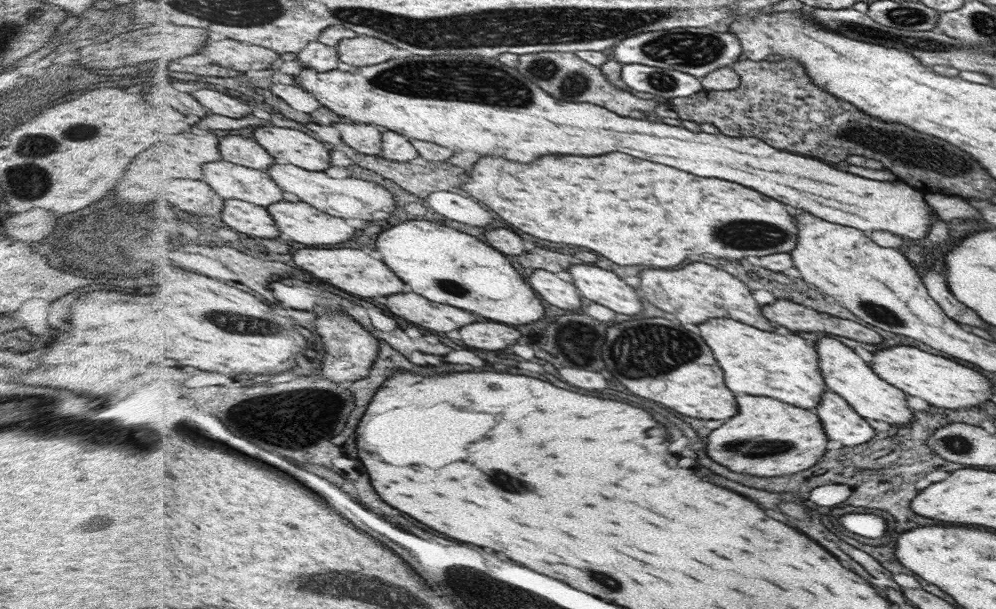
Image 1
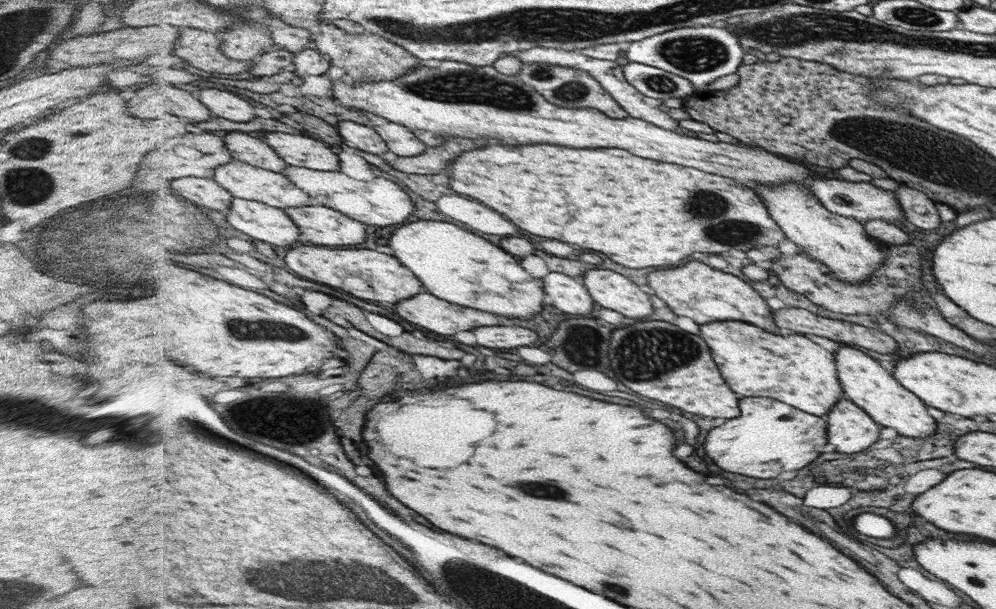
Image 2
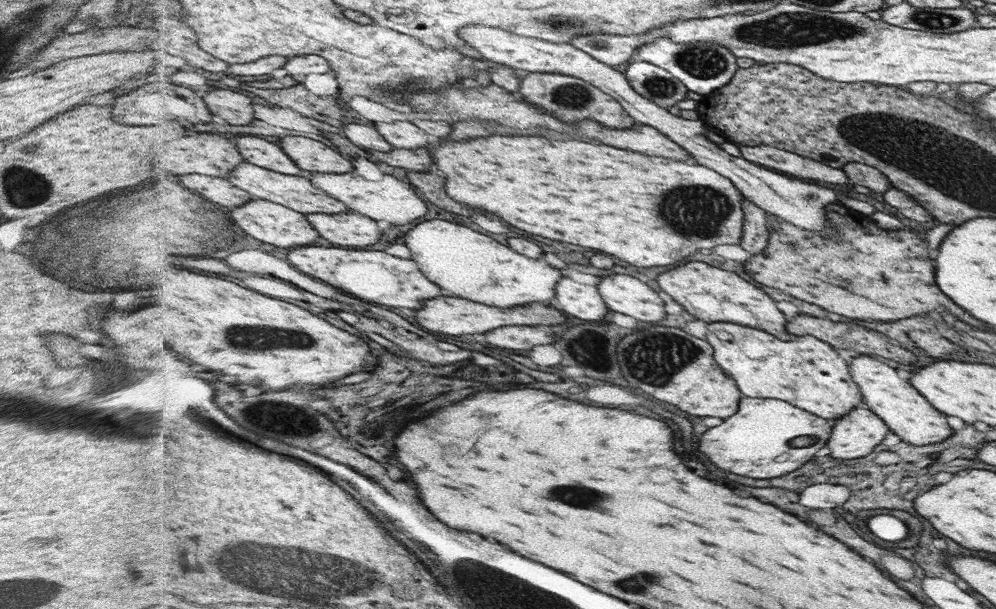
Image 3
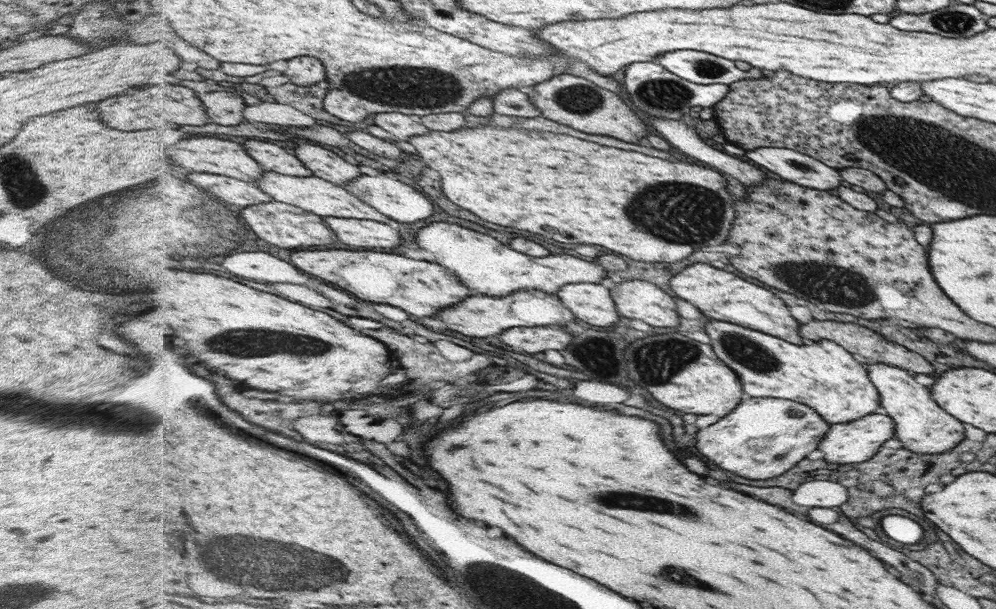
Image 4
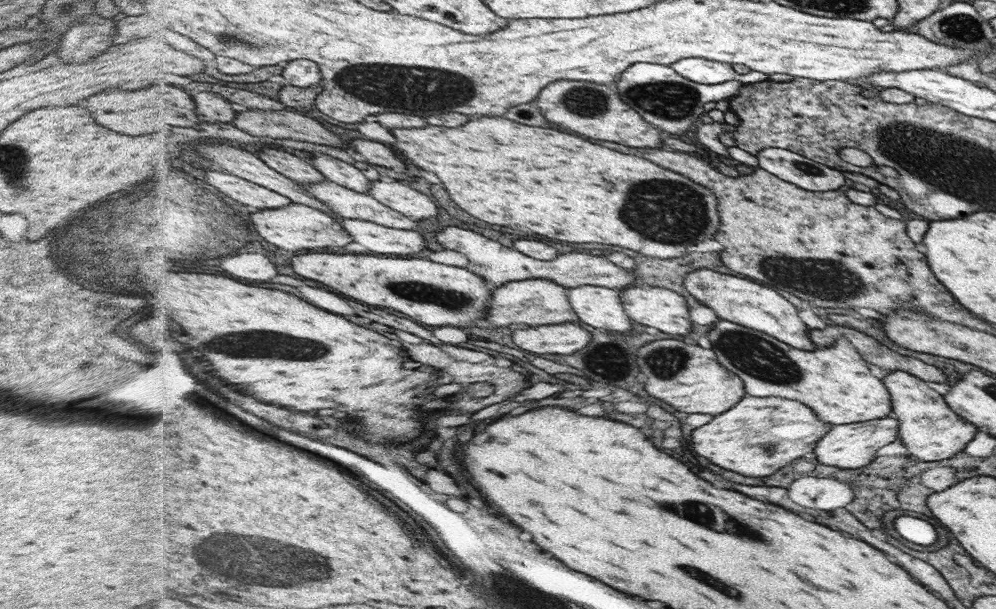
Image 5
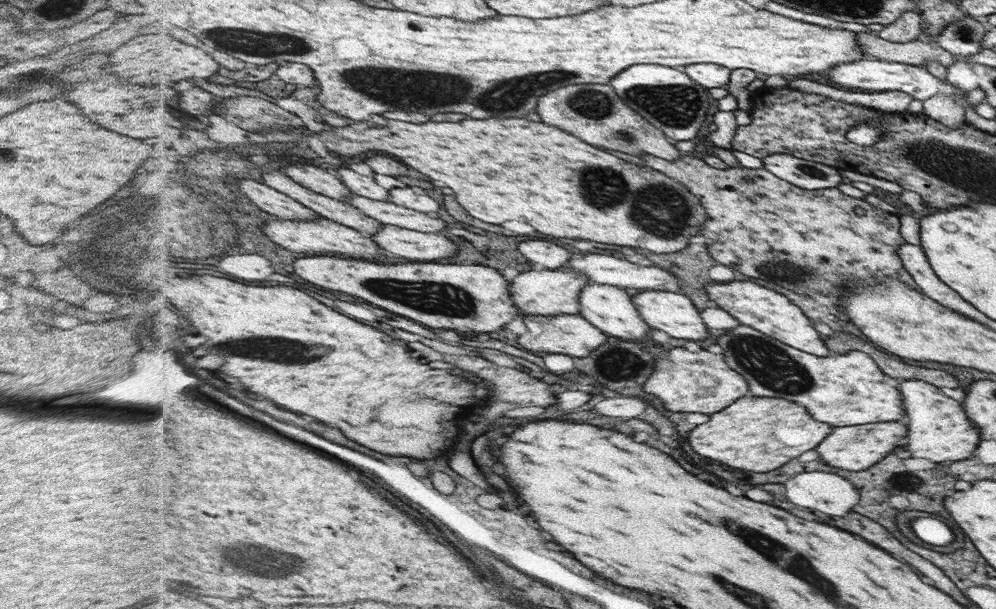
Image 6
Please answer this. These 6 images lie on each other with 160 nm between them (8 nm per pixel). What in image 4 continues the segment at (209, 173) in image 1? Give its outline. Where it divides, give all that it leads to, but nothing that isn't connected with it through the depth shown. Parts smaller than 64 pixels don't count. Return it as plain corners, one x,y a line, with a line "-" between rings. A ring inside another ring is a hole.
266,171
257,185
270,193
276,201
292,204
324,217
338,218
362,218
362,220
378,220
378,222
392,222
392,218
378,212
374,206
366,204
365,200
358,198
345,186
330,182
319,176
297,177
280,174
274,171

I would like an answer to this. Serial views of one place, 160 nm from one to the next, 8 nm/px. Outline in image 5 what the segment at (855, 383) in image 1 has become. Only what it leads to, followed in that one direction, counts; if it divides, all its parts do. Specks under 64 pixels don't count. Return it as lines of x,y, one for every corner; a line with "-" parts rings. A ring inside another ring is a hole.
902,370
890,372
884,380
890,384
890,392
894,392
894,414
902,420
902,444
908,448
910,456
924,462
952,458
974,438
976,426
954,414
944,398
924,380

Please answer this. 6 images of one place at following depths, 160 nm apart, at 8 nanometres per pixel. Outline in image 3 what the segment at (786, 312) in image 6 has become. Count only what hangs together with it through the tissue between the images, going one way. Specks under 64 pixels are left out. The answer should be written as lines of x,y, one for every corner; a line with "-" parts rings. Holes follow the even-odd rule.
688,262
684,266
660,274
656,280
666,294
670,294
678,304
684,306
688,314
696,316
698,320
707,323
746,324
750,328
762,329
767,333
774,332
775,337
782,336
785,341
796,340
795,334
786,332
786,316
776,308
776,302
734,272
704,262

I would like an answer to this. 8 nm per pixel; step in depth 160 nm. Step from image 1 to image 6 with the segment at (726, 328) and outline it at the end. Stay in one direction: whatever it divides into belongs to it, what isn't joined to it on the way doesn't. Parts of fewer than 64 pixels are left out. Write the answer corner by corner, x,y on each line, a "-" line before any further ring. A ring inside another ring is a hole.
745,325
728,330
720,338
717,336
716,342
722,346
726,360
730,360
730,368
738,368
738,372
746,376
749,390
754,396
806,404
805,407
814,412
814,420
834,426
854,426
890,422
904,414
900,392
886,384
884,372
880,372
869,353
849,350
842,356
833,353
825,357
816,356

